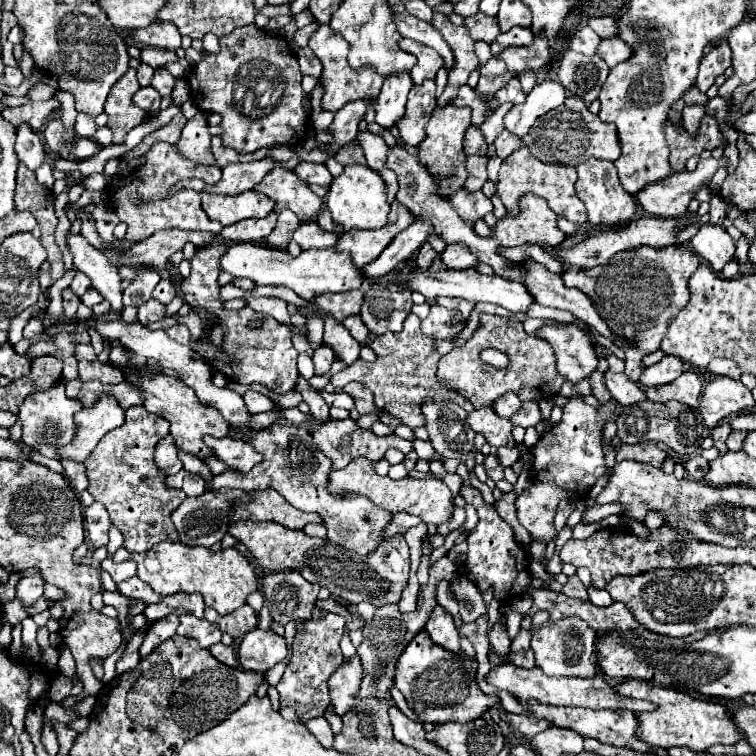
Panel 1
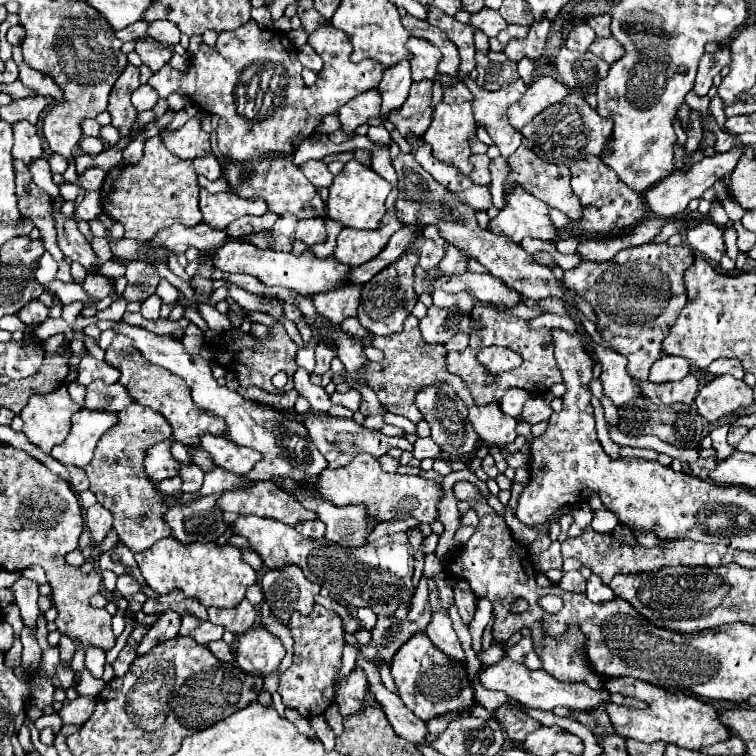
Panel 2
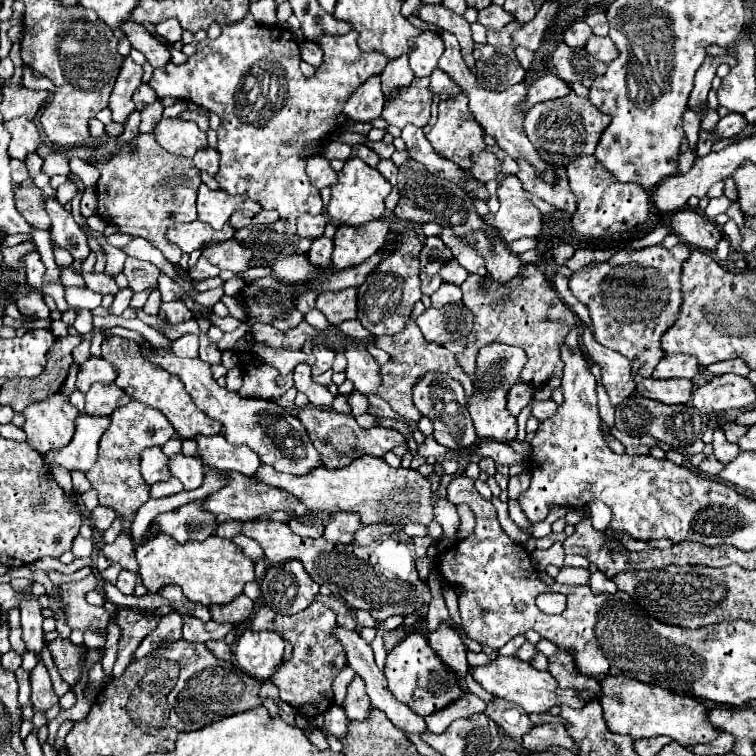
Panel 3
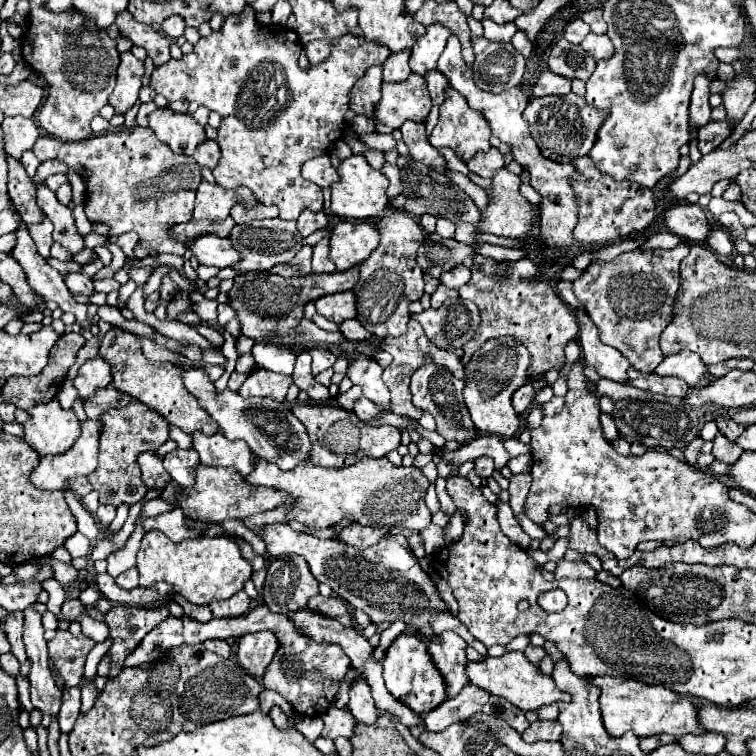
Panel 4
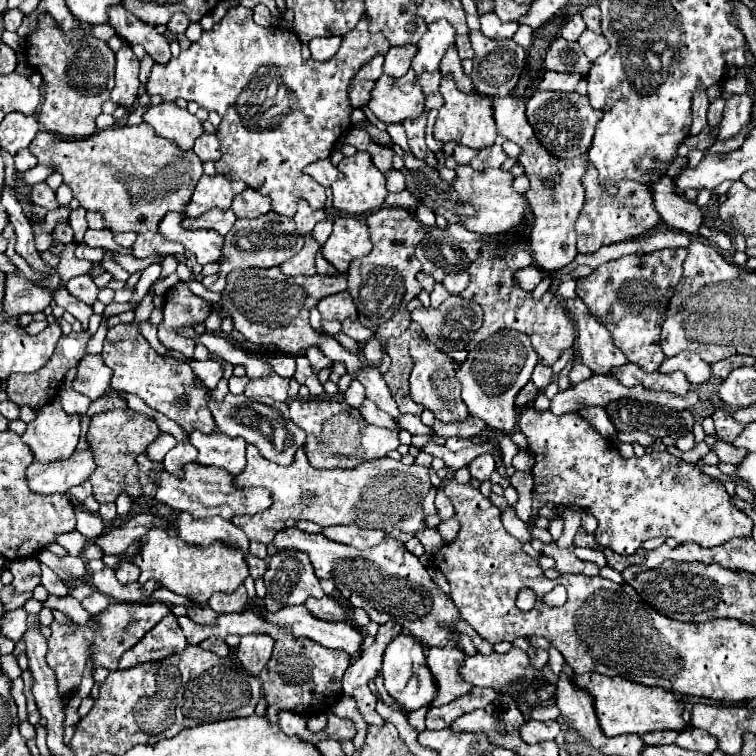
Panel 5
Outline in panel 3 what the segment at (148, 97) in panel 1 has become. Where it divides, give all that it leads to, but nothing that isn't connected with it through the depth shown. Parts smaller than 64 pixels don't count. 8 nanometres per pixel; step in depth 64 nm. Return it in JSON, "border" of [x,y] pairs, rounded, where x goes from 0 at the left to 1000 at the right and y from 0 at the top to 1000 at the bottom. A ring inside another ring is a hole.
{"border":[[[188,111],[188,114],[177,122],[177,138],[180,138],[183,146],[188,146],[188,143],[196,140],[196,138],[201,138],[206,130],[209,130],[206,122],[204,122],[196,111]]]}

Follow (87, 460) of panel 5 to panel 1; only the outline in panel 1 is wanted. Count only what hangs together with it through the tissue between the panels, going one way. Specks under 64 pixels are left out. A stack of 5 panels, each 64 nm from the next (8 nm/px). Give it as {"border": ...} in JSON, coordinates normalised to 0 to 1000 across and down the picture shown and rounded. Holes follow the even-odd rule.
{"border":[[[132,524],[132,529],[127,529],[124,537],[101,545],[98,558],[103,563],[101,574],[93,587],[79,593],[77,606],[111,611],[138,574],[164,561],[164,542],[148,524]]]}

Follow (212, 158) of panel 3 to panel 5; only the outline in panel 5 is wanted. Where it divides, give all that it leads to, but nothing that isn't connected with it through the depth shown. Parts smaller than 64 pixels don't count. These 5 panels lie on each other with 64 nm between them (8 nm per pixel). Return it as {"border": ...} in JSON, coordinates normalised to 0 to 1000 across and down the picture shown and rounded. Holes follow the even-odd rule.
{"border":[[[270,175],[270,177],[259,185],[259,190],[257,190],[254,198],[259,201],[259,206],[265,206],[267,214],[288,212],[288,209],[291,209],[291,188],[288,188],[288,180]]]}

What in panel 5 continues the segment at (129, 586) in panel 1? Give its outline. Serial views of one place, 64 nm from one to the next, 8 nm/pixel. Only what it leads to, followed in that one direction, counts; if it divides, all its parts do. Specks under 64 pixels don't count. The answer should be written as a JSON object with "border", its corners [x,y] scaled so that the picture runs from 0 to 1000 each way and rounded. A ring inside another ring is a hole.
{"border":[[[161,741],[156,749],[153,749],[153,765],[159,767],[159,770],[177,770],[177,767],[183,767],[183,751],[175,746],[175,743],[169,743],[169,741]]]}

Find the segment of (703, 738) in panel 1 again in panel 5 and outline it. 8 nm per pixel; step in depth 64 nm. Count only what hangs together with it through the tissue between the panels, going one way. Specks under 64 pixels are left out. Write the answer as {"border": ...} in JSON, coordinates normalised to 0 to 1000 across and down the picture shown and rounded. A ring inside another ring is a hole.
{"border":[[[770,892],[757,894],[757,902],[765,910],[772,910],[786,923],[788,950],[802,974],[820,974],[820,971],[854,971],[862,966],[878,966],[892,963],[902,966],[907,963],[907,955],[902,952],[902,931],[894,926],[892,915],[876,913],[876,910],[857,910],[839,905],[836,899],[828,899],[823,894],[796,894],[796,892]]]}

